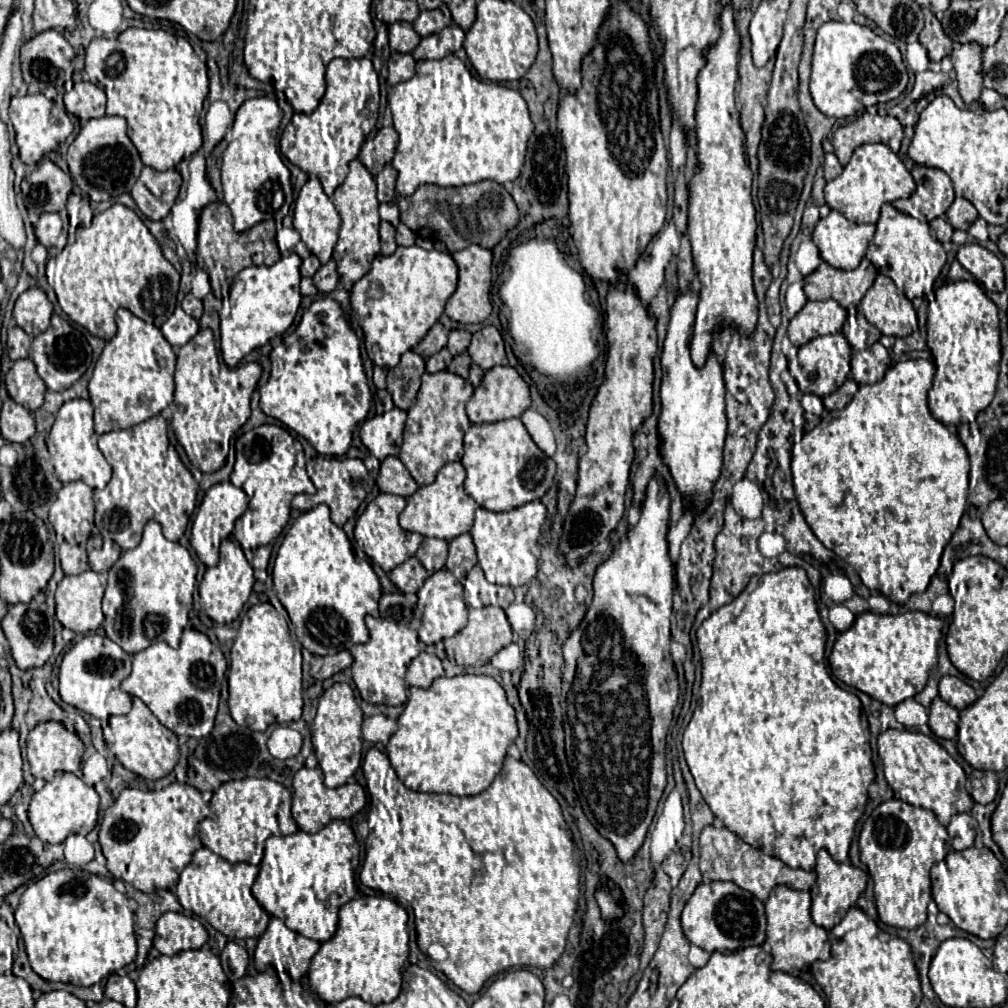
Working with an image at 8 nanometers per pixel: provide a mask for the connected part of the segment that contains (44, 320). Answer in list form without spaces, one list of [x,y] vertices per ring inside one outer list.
[[[34,286],[20,294],[14,304],[14,318],[18,318],[18,326],[32,338],[44,332],[50,326],[52,318],[52,304],[46,298],[44,290]]]

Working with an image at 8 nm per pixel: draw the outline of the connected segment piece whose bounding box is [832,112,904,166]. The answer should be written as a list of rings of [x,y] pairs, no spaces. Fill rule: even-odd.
[[[864,112],[848,126],[836,130],[832,146],[840,164],[846,166],[852,152],[866,142],[882,142],[888,144],[894,152],[898,152],[902,136],[902,124],[898,122],[898,118]]]

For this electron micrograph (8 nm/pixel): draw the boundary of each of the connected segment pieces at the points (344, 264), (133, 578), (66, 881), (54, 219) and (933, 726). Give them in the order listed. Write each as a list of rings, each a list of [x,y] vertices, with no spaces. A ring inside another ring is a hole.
[[[352,160],[348,176],[336,188],[332,200],[340,212],[340,218],[342,218],[342,228],[340,228],[338,244],[334,248],[332,258],[338,264],[340,284],[346,290],[350,290],[352,284],[368,272],[368,268],[372,266],[372,260],[380,254],[380,236],[378,236],[380,216],[378,216],[378,200],[376,200],[376,182],[358,160]]]
[[[150,520],[144,528],[142,542],[122,552],[120,560],[108,572],[108,586],[102,600],[106,636],[116,640],[128,654],[136,654],[156,642],[166,642],[176,648],[188,624],[192,595],[198,584],[196,574],[192,554],[178,542],[166,540],[160,524]]]
[[[80,868],[50,872],[36,884],[28,886],[20,898],[20,906],[16,908],[16,924],[22,932],[32,970],[48,982],[94,986],[102,978],[106,978],[114,970],[120,970],[136,958],[134,912],[128,908],[128,898],[120,894],[112,882],[102,880]]]
[[[46,212],[44,216],[40,216],[38,224],[34,226],[36,230],[36,238],[40,244],[44,244],[46,248],[56,246],[58,250],[62,250],[67,240],[64,240],[64,226],[62,221],[62,212]]]
[[[942,698],[932,700],[928,726],[938,738],[948,738],[948,740],[956,738],[956,734],[958,734],[958,710],[952,708],[950,704],[946,704]]]

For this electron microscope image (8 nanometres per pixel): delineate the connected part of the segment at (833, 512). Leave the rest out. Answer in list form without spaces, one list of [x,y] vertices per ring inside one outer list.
[[[906,360],[906,362],[892,364],[880,382],[860,386],[860,390],[856,392],[856,396],[852,398],[852,402],[846,408],[832,412],[830,420],[822,420],[812,432],[804,434],[804,438],[800,442],[796,442],[792,448],[794,490],[796,490],[796,498],[798,498],[800,510],[804,512],[808,526],[812,528],[816,538],[826,548],[830,548],[836,556],[844,558],[858,572],[864,586],[868,586],[870,590],[882,592],[888,600],[892,600],[896,604],[906,604],[912,594],[922,594],[928,588],[930,578],[936,574],[936,570],[940,566],[942,550],[950,542],[952,534],[958,528],[958,522],[960,522],[964,508],[966,508],[966,496],[968,496],[970,462],[968,462],[966,448],[958,440],[958,436],[954,436],[942,422],[938,422],[930,414],[928,404],[926,404],[926,394],[928,394],[928,388],[932,386],[934,374],[936,374],[936,366],[928,360]]]

